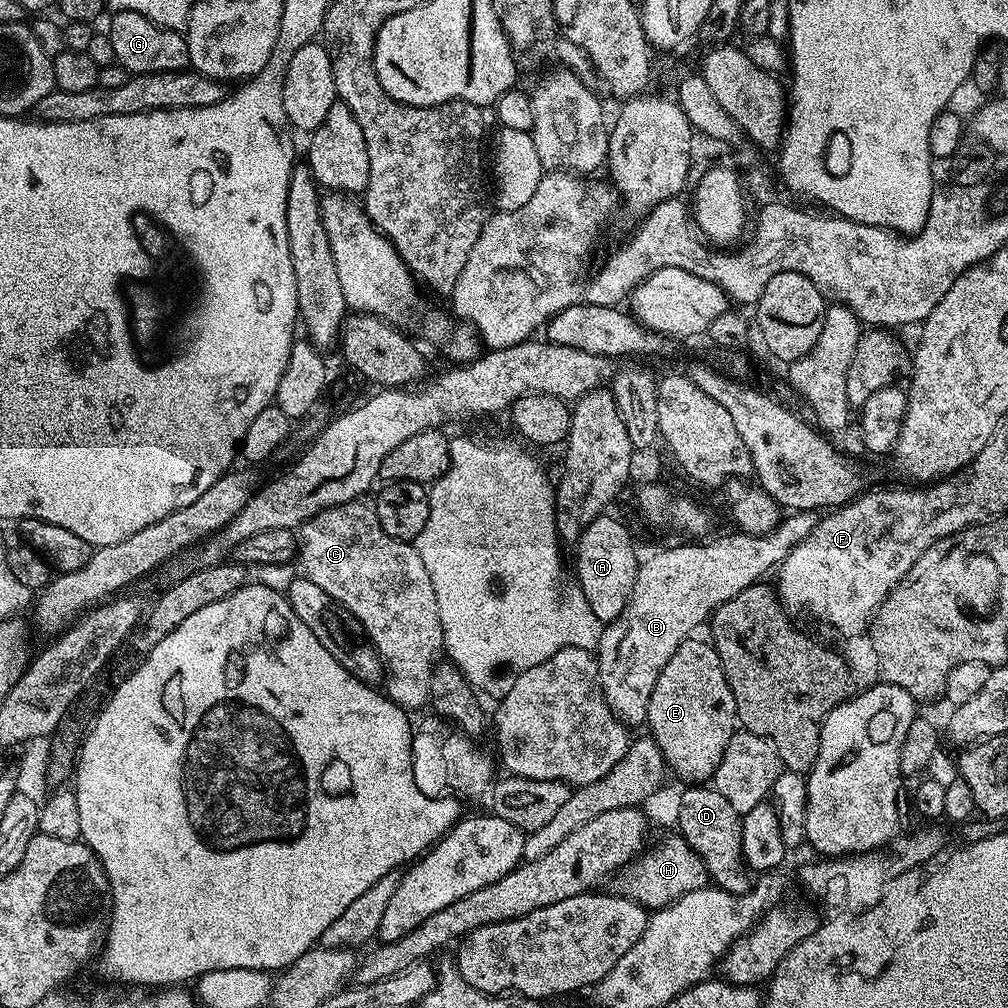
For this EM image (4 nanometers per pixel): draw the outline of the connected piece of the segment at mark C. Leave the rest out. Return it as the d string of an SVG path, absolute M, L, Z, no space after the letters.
M363 499L351 500L342 506L334 506L327 508L318 513L314 518L310 518L298 529L298 564L302 569L303 575L310 582L314 582L315 586L324 590L333 605L345 608L358 623L364 627L367 643L375 648L376 655L380 657L383 667L386 669L386 676L389 676L388 688L386 687L386 695L389 700L393 700L396 705L405 710L413 710L412 708L420 708L429 703L430 678L432 671L435 670L437 664L441 663L442 657L445 655L444 635L442 634L442 622L438 618L438 598L434 598L434 586L430 582L430 574L426 574L426 566L422 563L422 558L418 554L415 543L399 540L398 538L390 538L390 534L386 534L386 530L382 530L382 526L376 517L376 509L371 503L364 504Z

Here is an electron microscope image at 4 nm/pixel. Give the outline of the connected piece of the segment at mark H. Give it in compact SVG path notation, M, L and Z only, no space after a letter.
M679 834L668 836L649 847L615 877L615 891L619 895L638 902L646 909L659 910L699 888L709 887L708 871L702 858Z

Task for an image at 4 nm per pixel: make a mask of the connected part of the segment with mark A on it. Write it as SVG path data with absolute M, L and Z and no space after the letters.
M612 514L594 518L590 526L574 545L576 551L576 580L579 592L590 602L590 610L600 619L601 624L611 624L626 606L634 590L634 578L638 567L636 548L632 545L632 532Z

